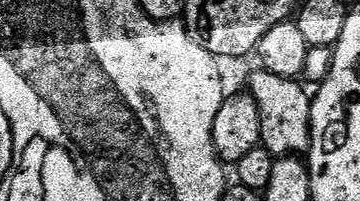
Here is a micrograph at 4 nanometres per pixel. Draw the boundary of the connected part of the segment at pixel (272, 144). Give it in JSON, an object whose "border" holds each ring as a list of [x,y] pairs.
{"border":[[[264,69],[249,79],[248,94],[261,110],[261,146],[266,147],[274,157],[301,157],[308,152],[311,137],[311,95],[305,92],[297,79],[284,79]]]}

